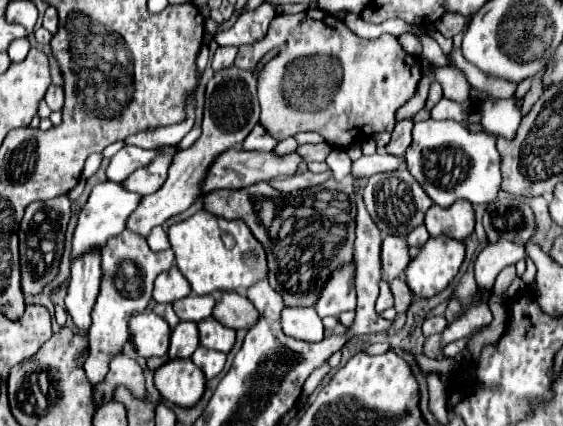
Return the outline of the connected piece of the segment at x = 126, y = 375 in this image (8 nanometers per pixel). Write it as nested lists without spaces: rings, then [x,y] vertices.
[[[118,354],[110,362],[110,372],[106,378],[94,386],[94,406],[108,402],[118,386],[124,386],[132,392],[134,398],[146,400],[146,384],[144,384],[144,370],[140,364],[126,354]]]

